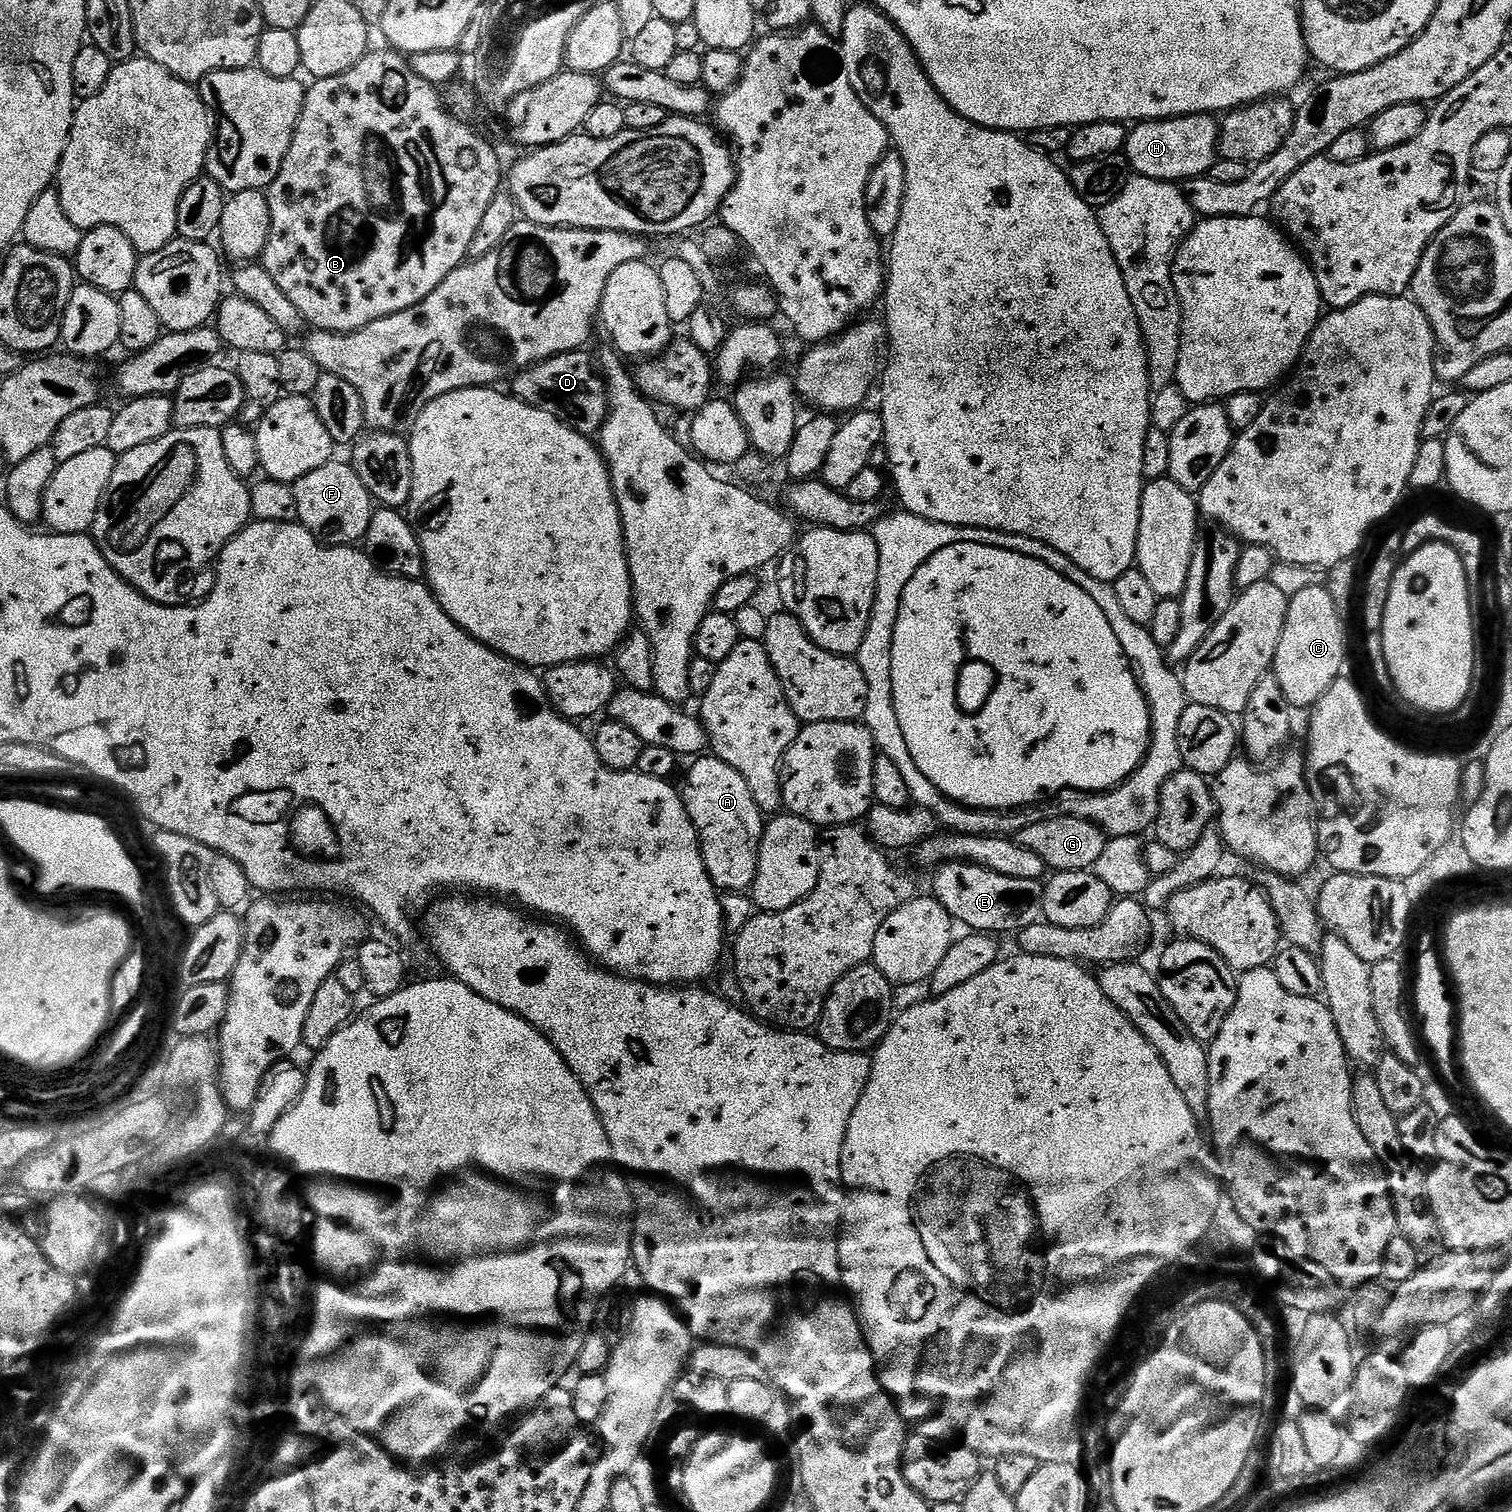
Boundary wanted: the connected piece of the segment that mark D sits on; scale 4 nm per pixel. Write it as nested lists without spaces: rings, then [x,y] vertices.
[[[583,351],[568,352],[525,368],[511,377],[510,392],[517,400],[525,400],[530,406],[543,408],[551,416],[557,416],[561,424],[592,438],[599,433],[608,416],[608,390],[593,361],[591,364],[584,355]]]

